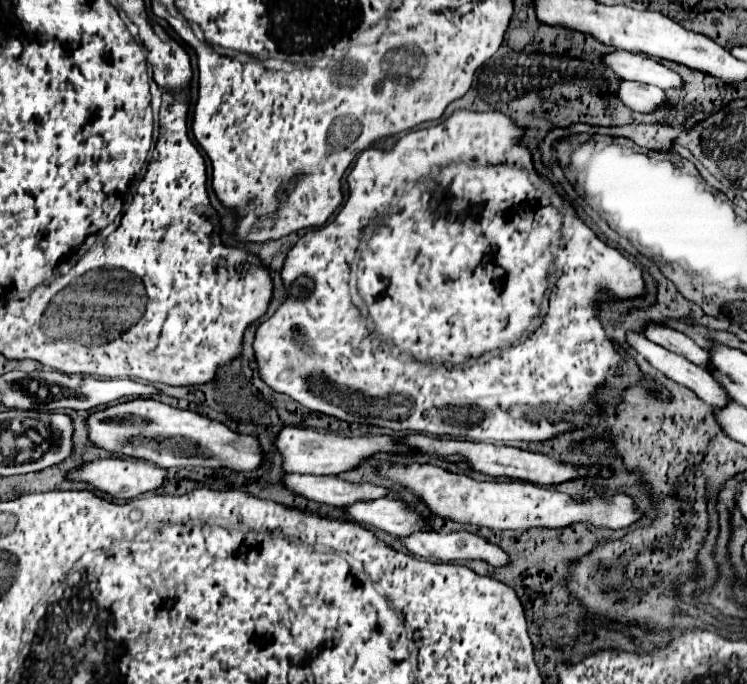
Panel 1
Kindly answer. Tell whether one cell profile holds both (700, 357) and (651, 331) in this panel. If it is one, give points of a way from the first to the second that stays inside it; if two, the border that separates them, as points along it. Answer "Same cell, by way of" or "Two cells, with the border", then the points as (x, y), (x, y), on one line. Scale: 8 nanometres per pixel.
Same cell, by way of (692, 351)

